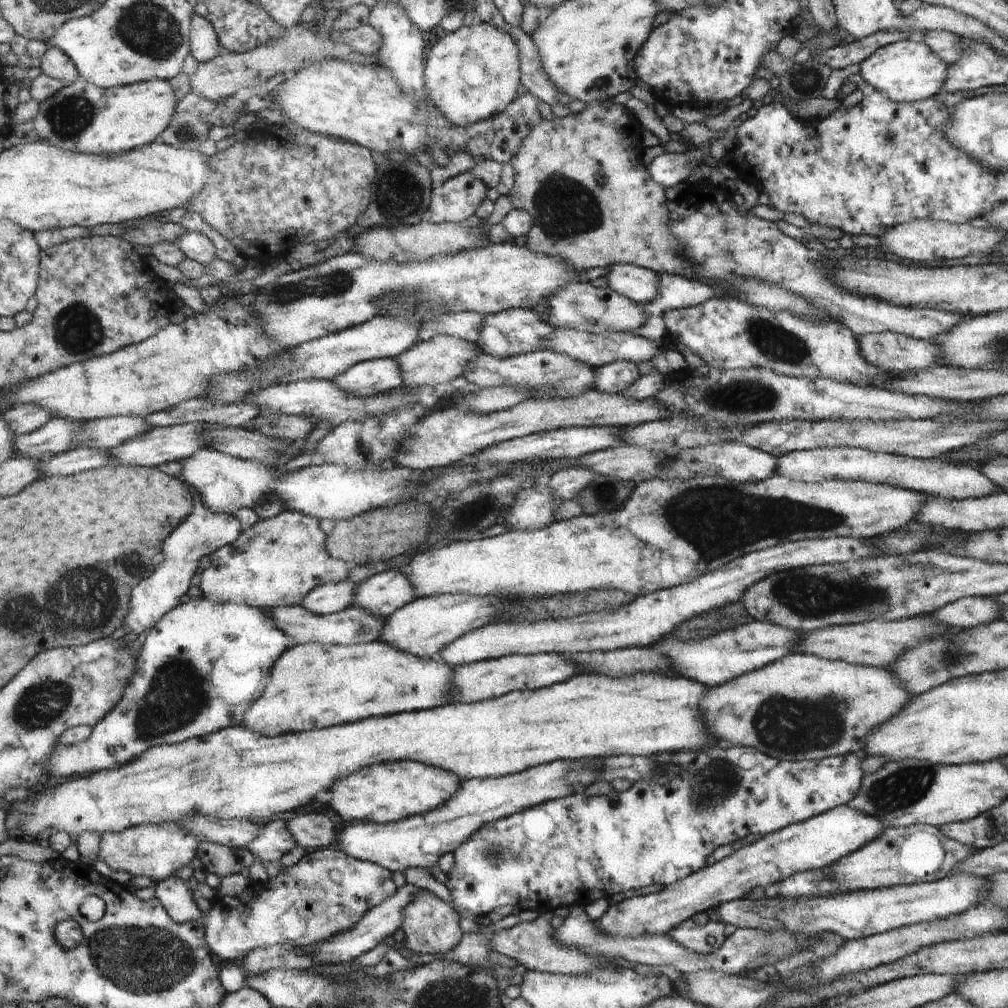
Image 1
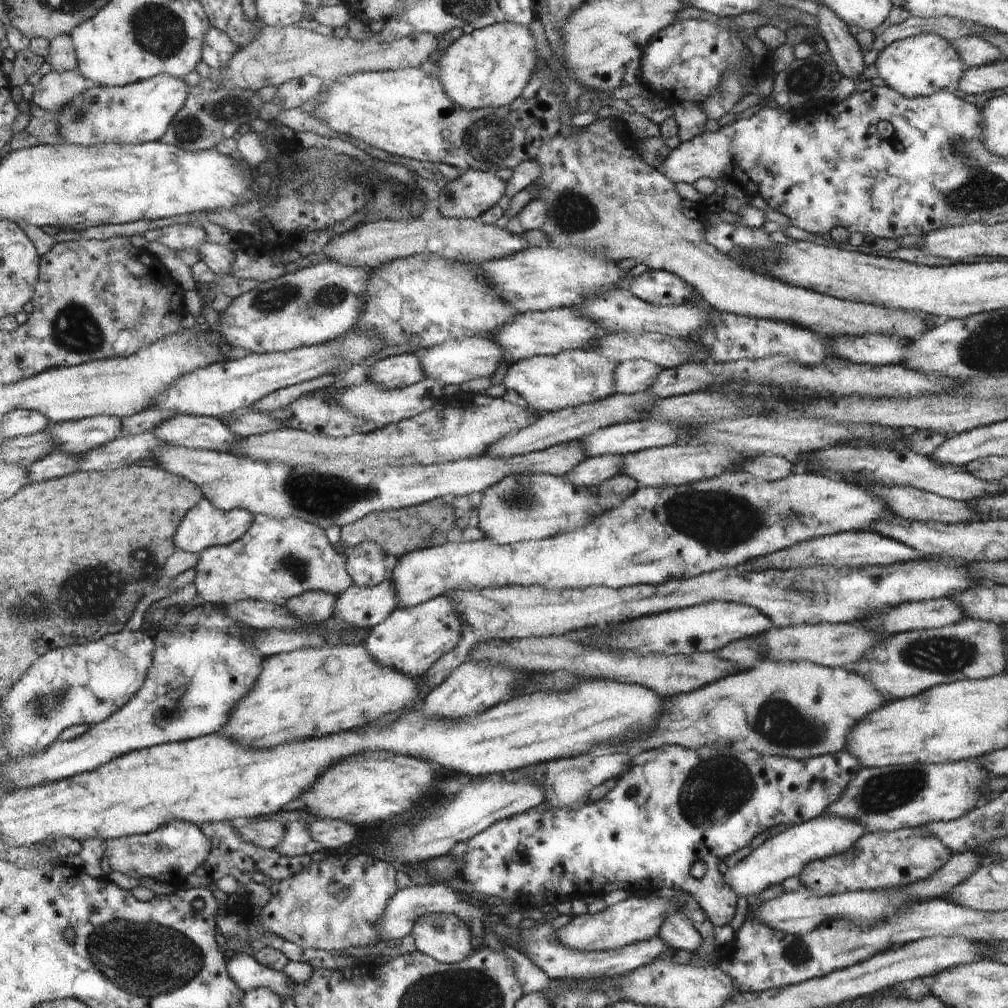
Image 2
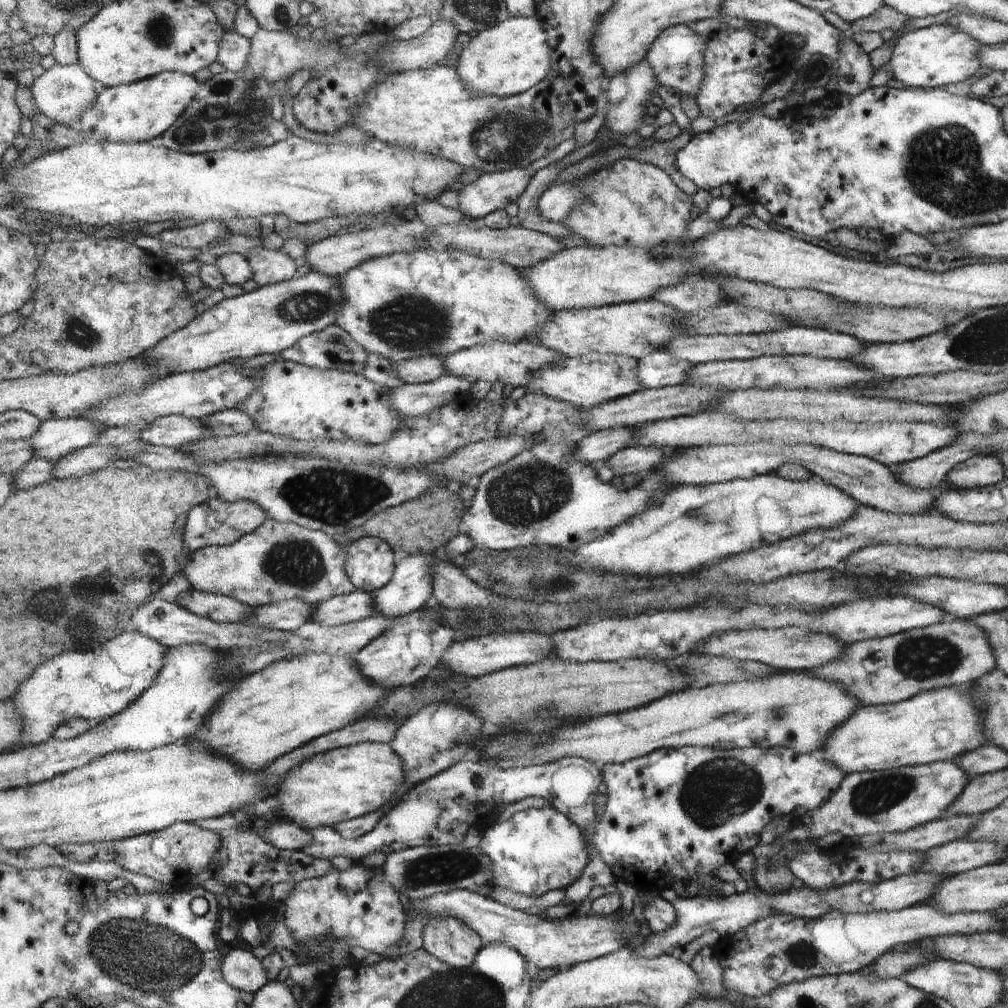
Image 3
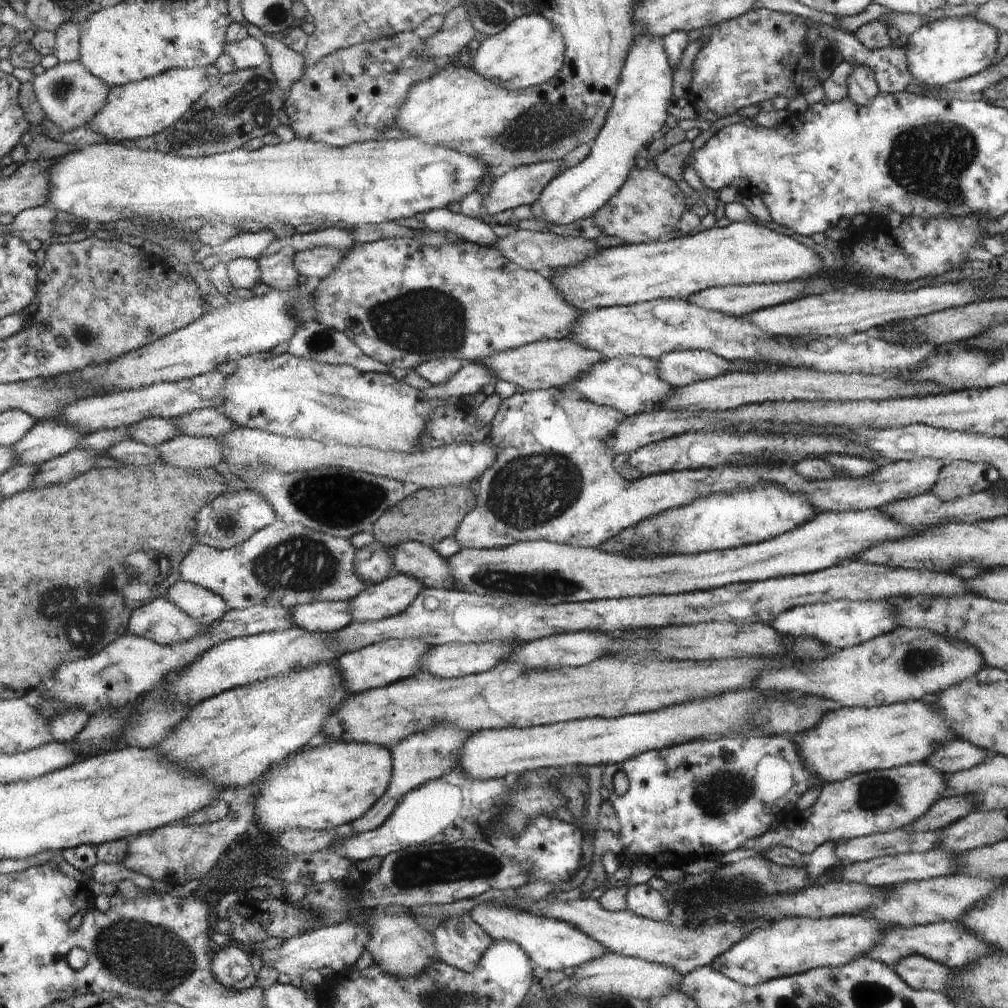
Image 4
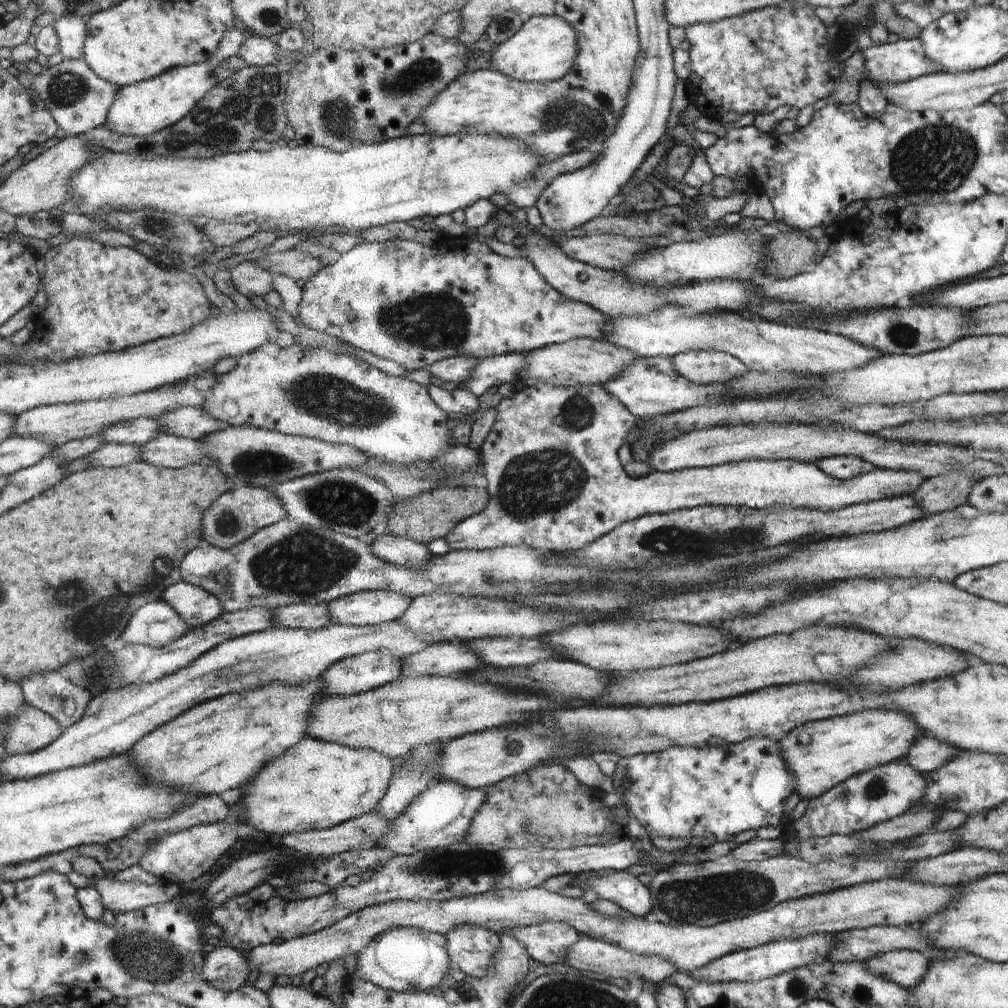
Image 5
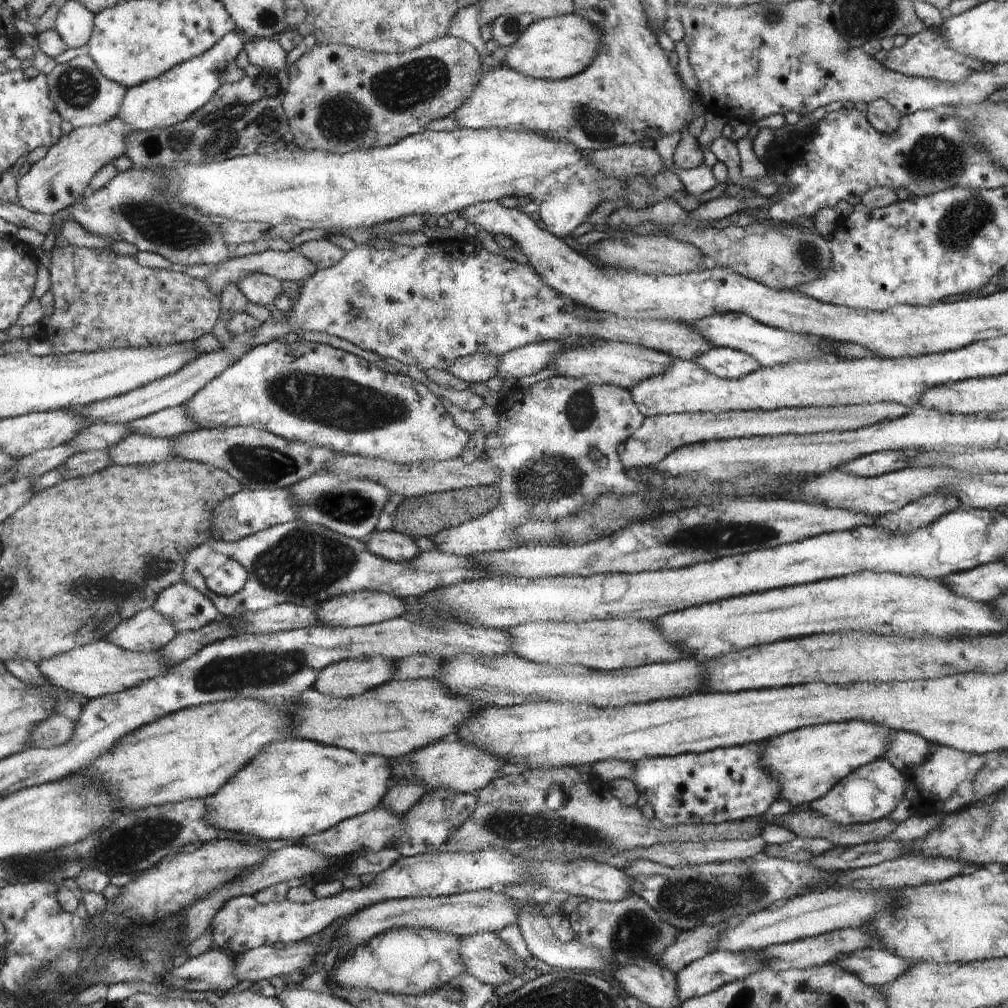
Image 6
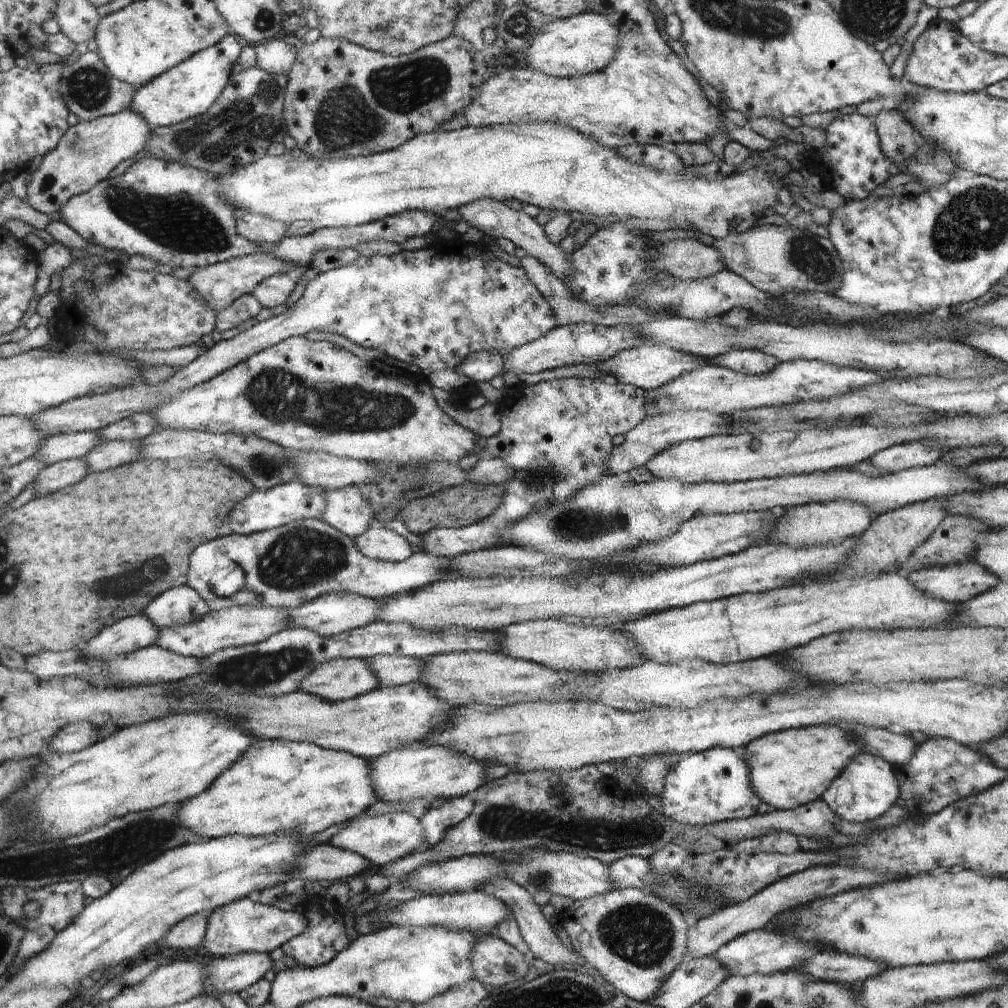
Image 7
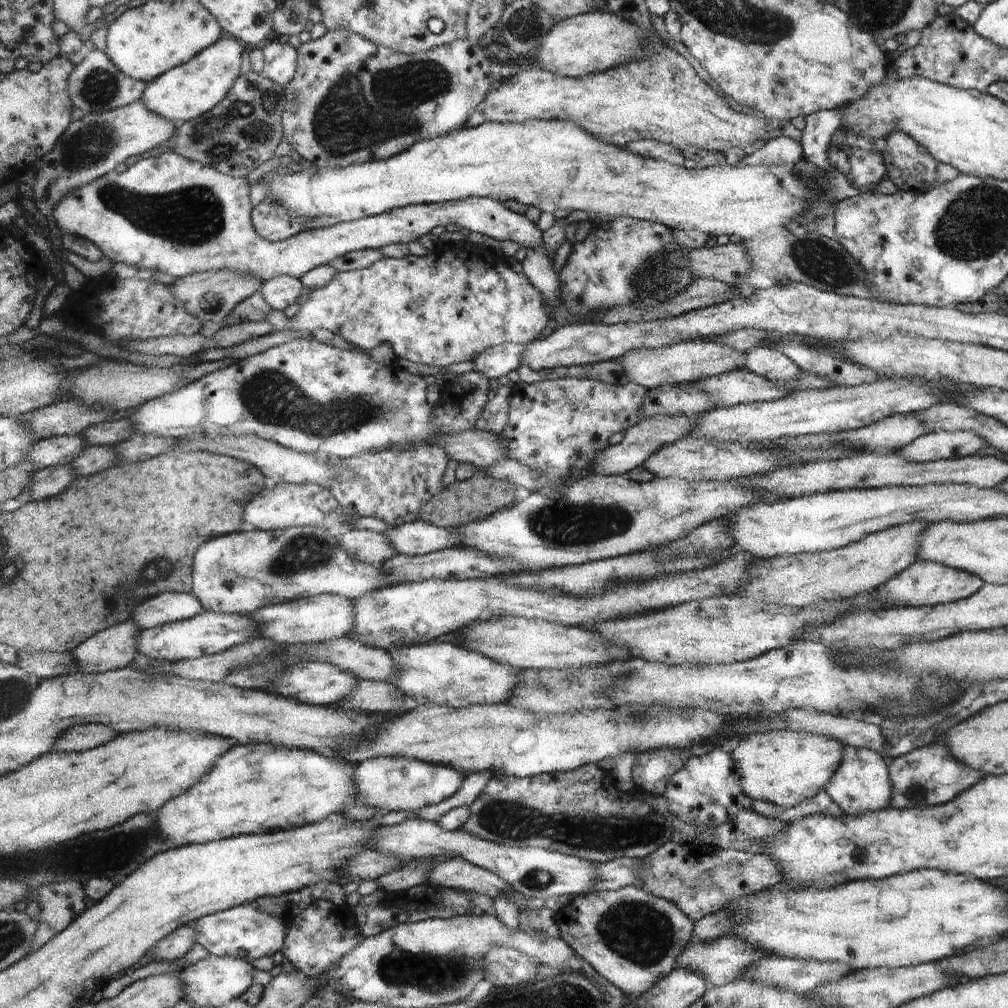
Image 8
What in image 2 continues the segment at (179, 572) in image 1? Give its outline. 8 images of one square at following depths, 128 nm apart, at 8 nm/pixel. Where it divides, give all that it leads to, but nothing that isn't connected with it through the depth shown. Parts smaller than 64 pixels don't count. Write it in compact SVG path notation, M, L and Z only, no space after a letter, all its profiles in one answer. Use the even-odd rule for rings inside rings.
M204 499L184 519L178 534L176 534L176 546L183 551L198 552L201 555L208 548L234 544L236 540L242 538L250 530L254 520L255 515L252 512L248 512L248 510L242 508L232 511L218 509L218 506L212 504L212 500Z

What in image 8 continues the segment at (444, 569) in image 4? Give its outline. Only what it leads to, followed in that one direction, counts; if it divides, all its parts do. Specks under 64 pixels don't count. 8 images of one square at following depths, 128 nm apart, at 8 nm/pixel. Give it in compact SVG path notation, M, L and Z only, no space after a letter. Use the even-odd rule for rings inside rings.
M349 530L338 536L340 544L346 549L348 556L371 565L381 566L392 556L396 556L396 549L384 533L371 530Z

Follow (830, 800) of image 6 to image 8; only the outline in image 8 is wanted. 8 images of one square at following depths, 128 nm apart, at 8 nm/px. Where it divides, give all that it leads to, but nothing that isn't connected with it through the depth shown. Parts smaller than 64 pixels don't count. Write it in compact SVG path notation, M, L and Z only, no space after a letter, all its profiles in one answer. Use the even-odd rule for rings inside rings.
M843 745L839 768L832 775L825 790L842 812L862 814L882 810L891 804L891 796L894 794L894 785L891 783L891 776L888 776L888 769L884 758L878 756L874 750Z

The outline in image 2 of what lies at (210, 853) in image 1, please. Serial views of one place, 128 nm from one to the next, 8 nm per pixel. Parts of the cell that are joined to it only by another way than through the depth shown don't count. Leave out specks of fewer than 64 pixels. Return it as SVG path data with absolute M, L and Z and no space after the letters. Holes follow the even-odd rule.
M218 822L214 824L204 823L201 825L202 830L210 837L212 840L212 854L210 858L206 859L205 870L206 875L210 876L215 880L222 880L226 876L234 876L238 882L242 882L246 886L247 890L250 888L252 894L252 910L251 912L255 914L256 917L262 918L260 912L262 908L268 904L268 900L272 898L270 890L263 884L259 884L253 880L250 880L250 874L258 872L263 876L270 877L273 881L281 881L285 878L290 878L306 870L308 866L312 866L312 859L310 855L308 856L282 856L278 854L274 849L264 849L260 846L256 846L254 842L246 842L242 840L240 832L238 832L237 826L234 826L234 822Z

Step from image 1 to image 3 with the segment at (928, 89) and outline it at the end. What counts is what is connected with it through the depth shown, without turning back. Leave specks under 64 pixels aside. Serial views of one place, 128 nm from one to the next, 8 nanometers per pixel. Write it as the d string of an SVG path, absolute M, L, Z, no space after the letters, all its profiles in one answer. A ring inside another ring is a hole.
M950 24L931 25L904 33L892 50L892 57L887 63L892 68L896 80L906 87L937 88L972 79L983 66L980 60L980 42L968 32L960 32Z

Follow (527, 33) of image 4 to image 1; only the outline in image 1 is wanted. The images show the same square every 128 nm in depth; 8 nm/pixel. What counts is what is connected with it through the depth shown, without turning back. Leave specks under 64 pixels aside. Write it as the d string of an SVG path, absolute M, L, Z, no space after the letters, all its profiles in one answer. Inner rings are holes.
M476 21L471 26L461 26L452 33L440 38L428 52L428 58L424 65L424 88L427 98L448 116L452 124L470 126L480 120L491 119L506 110L506 106L512 102L516 90L520 84L520 72L518 72L518 46L512 40L510 34L504 30L498 30L491 24Z

